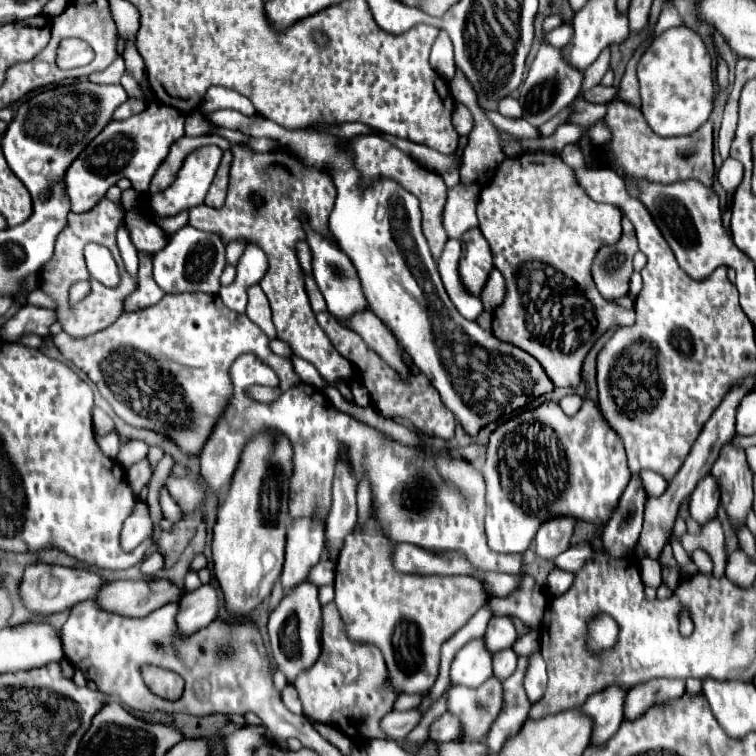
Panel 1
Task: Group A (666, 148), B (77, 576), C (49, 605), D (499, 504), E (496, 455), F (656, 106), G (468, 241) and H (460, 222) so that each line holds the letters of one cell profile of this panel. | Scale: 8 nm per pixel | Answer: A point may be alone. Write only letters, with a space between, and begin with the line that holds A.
A
B C
D E
F
G
H

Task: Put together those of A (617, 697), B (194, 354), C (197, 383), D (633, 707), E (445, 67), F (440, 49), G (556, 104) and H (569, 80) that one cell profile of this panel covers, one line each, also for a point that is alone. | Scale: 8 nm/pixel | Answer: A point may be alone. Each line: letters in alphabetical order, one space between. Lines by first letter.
A
B C
D
E F
G H

